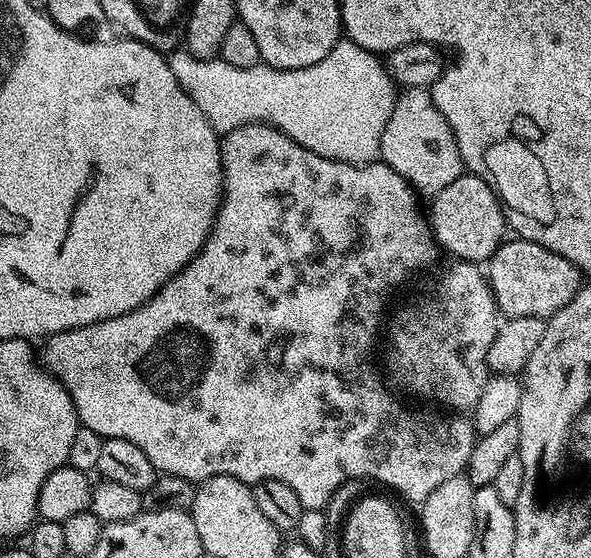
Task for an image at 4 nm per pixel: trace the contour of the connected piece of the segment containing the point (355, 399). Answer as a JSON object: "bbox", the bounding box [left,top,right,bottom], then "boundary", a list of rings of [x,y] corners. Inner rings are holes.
{"bbox":[40,122,476,510],"boundary":[[[250,122],[246,126],[238,126],[221,139],[221,144],[222,200],[218,203],[218,215],[214,218],[214,226],[210,229],[210,235],[206,238],[202,249],[198,251],[198,255],[179,274],[169,278],[140,308],[136,308],[127,314],[112,316],[108,320],[100,320],[96,324],[88,324],[84,328],[72,328],[59,334],[51,334],[49,338],[45,339],[43,346],[46,347],[40,350],[41,365],[49,370],[57,378],[58,383],[68,392],[68,396],[76,408],[76,416],[81,425],[92,428],[92,432],[99,434],[103,440],[119,438],[120,440],[128,440],[128,444],[136,444],[136,448],[140,448],[140,452],[144,452],[144,456],[148,456],[148,460],[152,460],[154,469],[163,474],[184,476],[184,480],[195,484],[208,480],[212,476],[232,476],[236,480],[247,484],[263,482],[264,480],[284,480],[284,484],[288,484],[288,488],[292,488],[296,492],[296,496],[300,496],[300,504],[307,510],[322,510],[325,507],[325,502],[345,482],[350,482],[353,478],[375,478],[376,481],[383,482],[384,485],[391,486],[394,490],[399,490],[410,502],[415,502],[415,504],[425,502],[426,497],[432,492],[436,492],[436,488],[440,488],[440,484],[444,484],[444,480],[457,478],[465,471],[468,460],[472,456],[472,448],[476,441],[476,431],[473,421],[461,413],[442,412],[446,414],[425,414],[422,410],[409,410],[408,407],[401,406],[393,398],[395,395],[388,389],[380,370],[380,375],[378,375],[378,370],[374,367],[374,341],[378,338],[378,325],[382,322],[382,313],[386,310],[386,301],[389,300],[390,293],[409,274],[414,274],[417,270],[428,269],[437,260],[438,254],[440,255],[440,247],[437,239],[434,238],[434,231],[430,229],[427,215],[424,213],[423,207],[422,210],[418,207],[419,195],[407,178],[400,176],[400,172],[388,168],[386,163],[381,160],[367,162],[364,166],[348,164],[340,160],[328,160],[324,156],[316,156],[316,152],[304,148],[296,140],[292,140],[284,132],[276,129],[275,126],[266,126],[263,122]]]}

